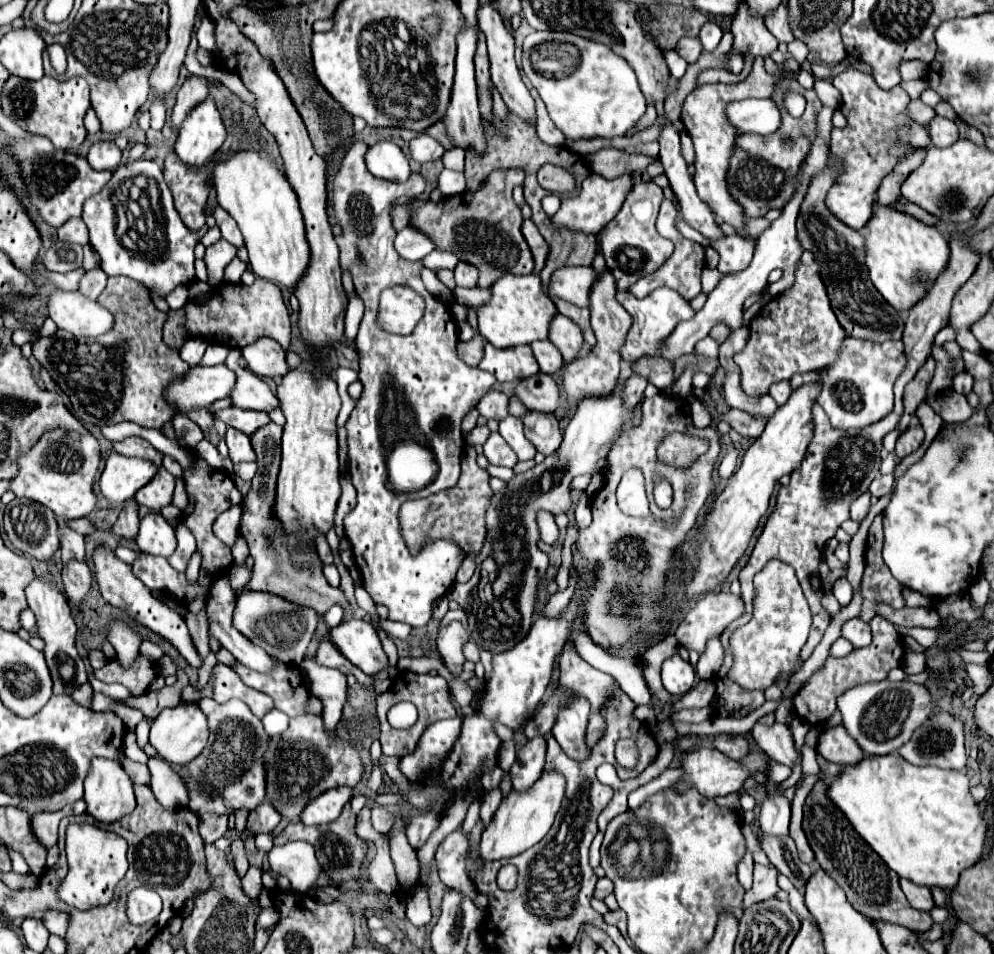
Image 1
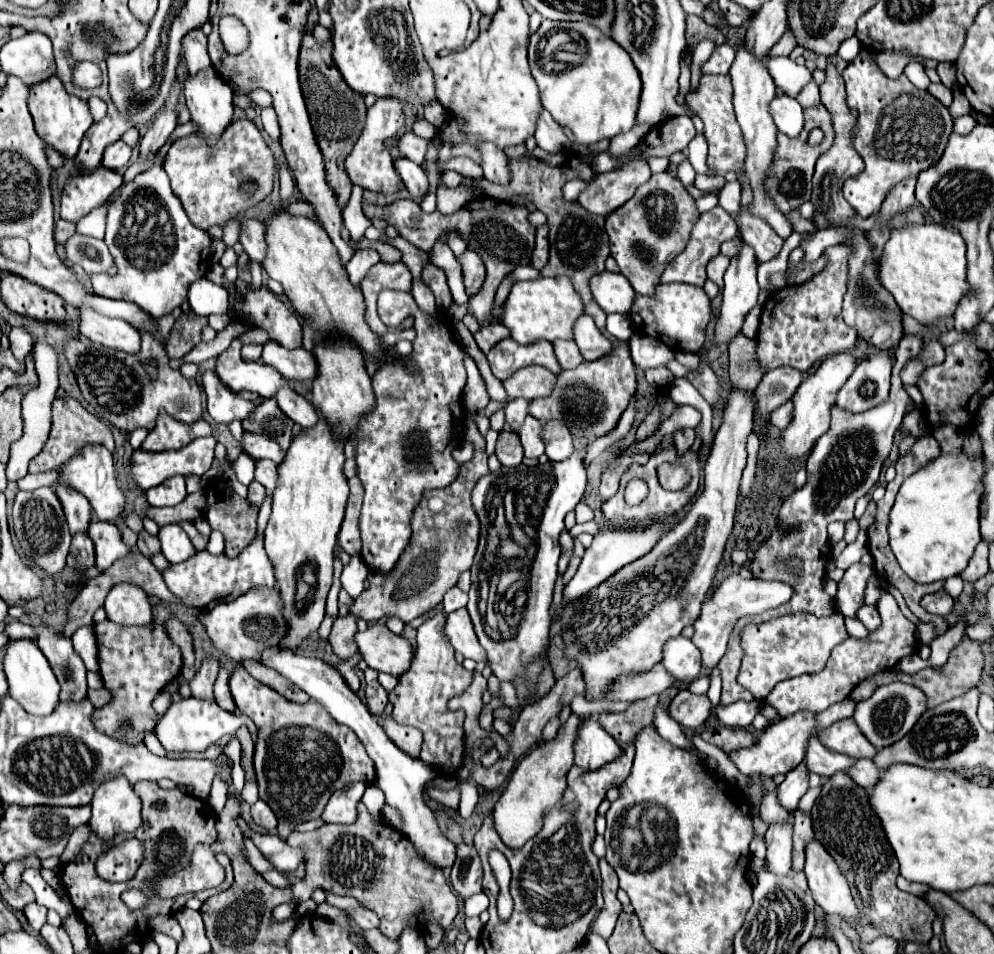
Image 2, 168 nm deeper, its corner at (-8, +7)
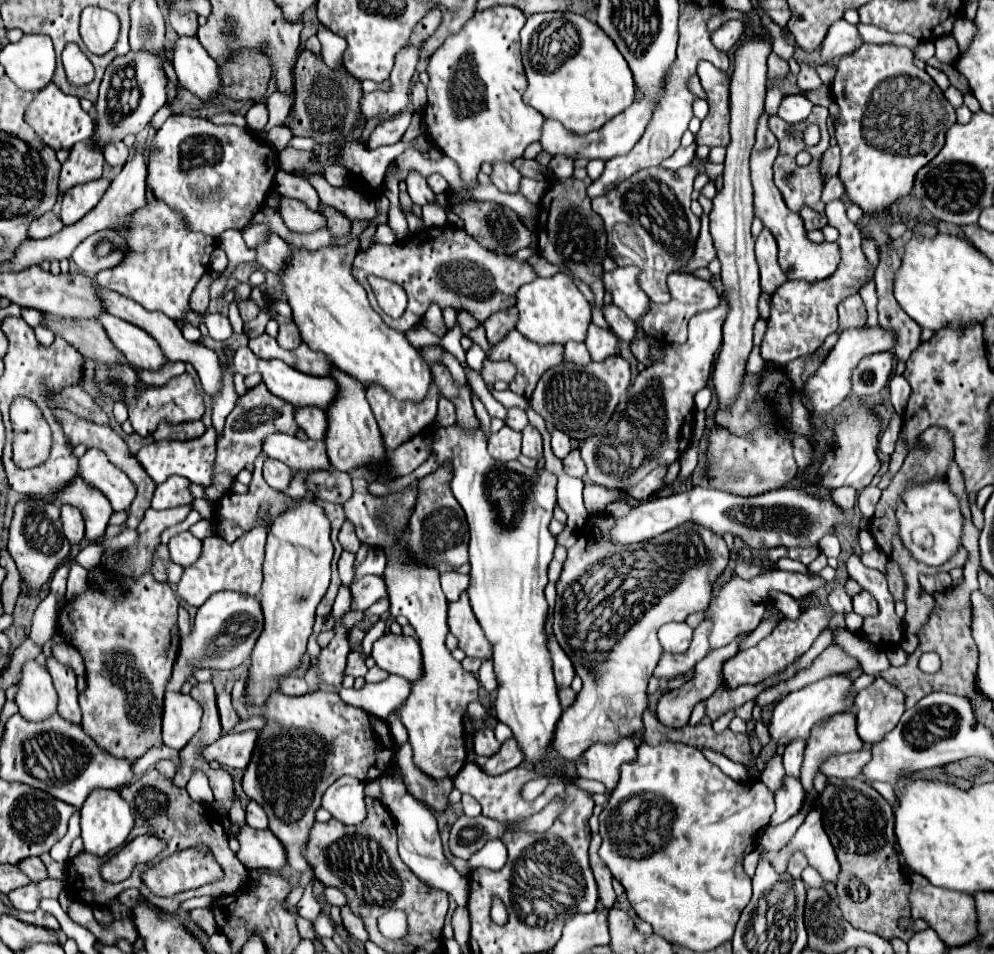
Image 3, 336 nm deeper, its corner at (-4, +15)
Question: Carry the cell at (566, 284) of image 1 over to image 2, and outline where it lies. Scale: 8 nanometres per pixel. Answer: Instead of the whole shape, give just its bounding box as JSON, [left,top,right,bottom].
[590,272,636,314]

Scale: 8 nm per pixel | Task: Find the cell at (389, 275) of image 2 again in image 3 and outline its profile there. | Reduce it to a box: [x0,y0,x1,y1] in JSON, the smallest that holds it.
[352,228,536,332]

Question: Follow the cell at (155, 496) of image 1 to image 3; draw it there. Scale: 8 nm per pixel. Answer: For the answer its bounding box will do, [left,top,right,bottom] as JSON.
[152,476,194,510]

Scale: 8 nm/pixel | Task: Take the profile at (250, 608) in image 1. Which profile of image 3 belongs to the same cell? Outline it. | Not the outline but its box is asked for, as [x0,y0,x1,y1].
[166,592,264,692]

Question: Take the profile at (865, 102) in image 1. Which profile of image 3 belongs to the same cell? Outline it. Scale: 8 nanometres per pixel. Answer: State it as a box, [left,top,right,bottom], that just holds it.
[832,44,956,214]

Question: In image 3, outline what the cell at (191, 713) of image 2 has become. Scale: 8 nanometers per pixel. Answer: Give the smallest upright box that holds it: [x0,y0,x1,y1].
[162,692,202,750]

